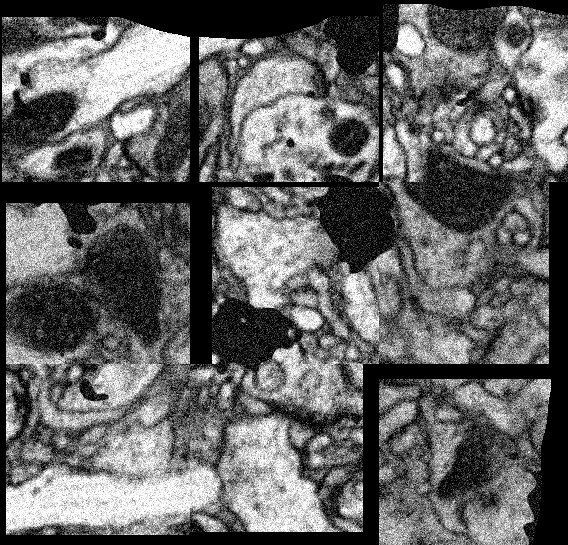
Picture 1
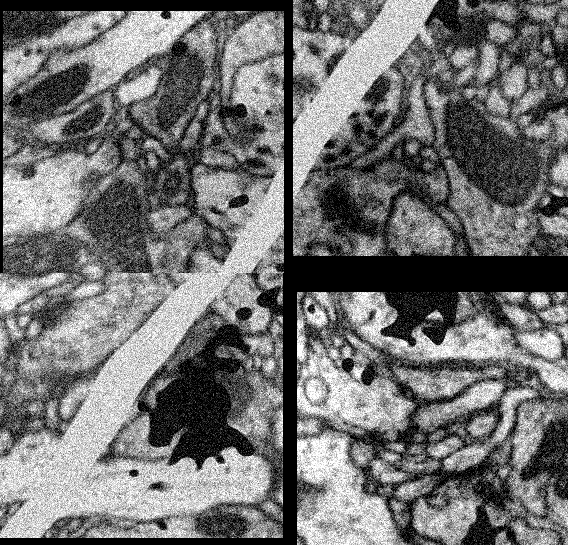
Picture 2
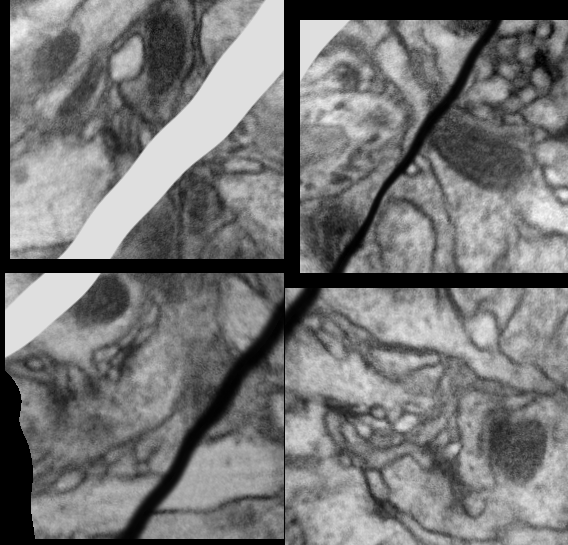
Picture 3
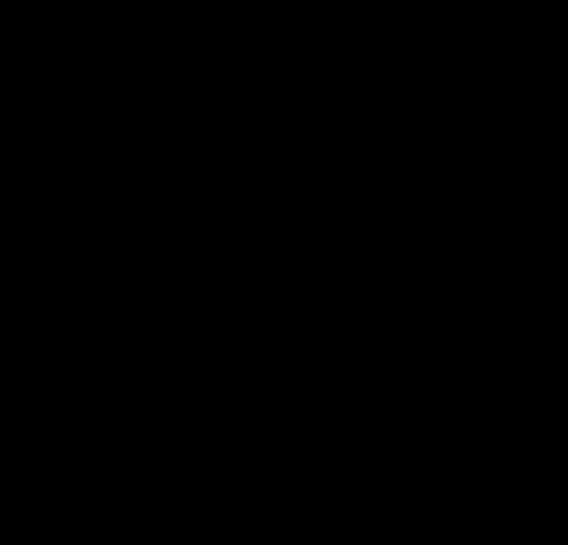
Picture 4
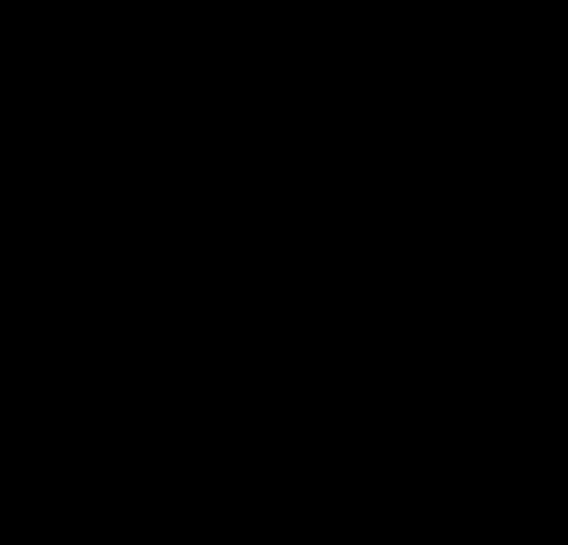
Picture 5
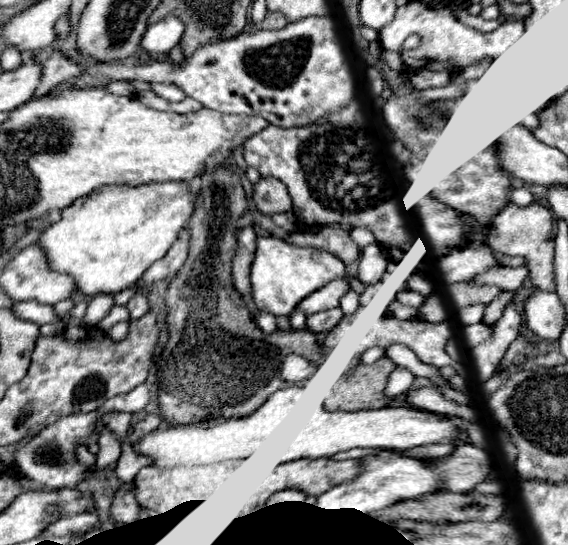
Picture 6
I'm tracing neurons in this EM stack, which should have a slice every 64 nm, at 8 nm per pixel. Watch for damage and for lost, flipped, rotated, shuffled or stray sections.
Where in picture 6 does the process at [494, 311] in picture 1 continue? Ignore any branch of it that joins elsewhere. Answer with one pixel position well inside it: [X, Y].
[461, 267]

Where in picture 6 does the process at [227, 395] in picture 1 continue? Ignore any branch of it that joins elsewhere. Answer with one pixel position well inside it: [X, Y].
[325, 321]

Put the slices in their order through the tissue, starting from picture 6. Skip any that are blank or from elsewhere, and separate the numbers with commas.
6, 3, 2, 1

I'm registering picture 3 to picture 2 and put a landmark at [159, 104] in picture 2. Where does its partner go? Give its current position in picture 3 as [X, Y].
[146, 80]

